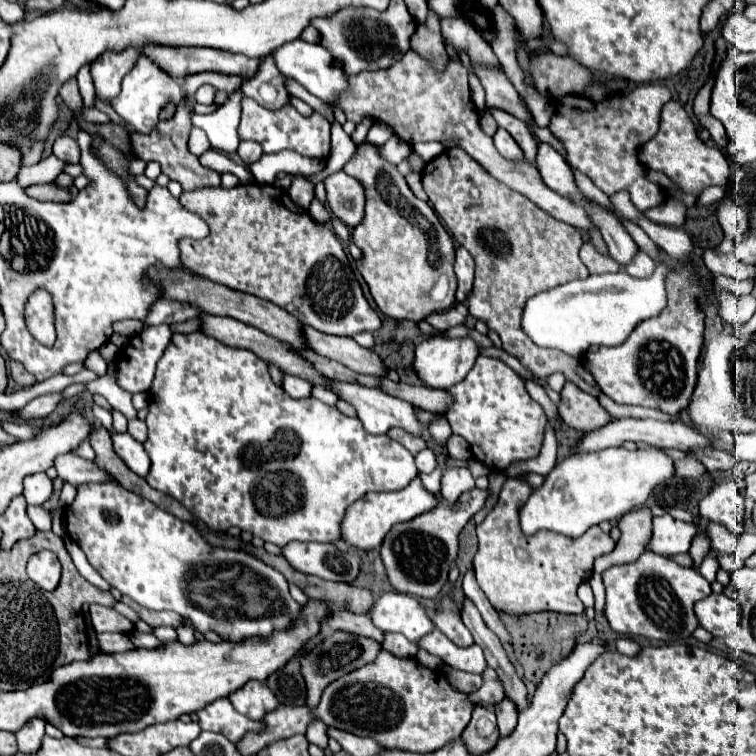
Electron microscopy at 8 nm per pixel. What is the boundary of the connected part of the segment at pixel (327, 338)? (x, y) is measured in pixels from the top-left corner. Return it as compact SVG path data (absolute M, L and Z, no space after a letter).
M302 324L302 334L306 340L306 348L336 360L344 366L348 366L354 372L360 374L374 374L374 376L384 376L384 364L382 360L372 352L366 350L362 346L358 346L352 338L340 338L340 336L330 336L330 334L322 334L306 324Z

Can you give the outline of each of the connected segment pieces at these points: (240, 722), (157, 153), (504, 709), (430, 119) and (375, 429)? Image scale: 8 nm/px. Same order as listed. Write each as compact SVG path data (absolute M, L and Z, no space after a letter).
M220 698L212 704L208 704L204 710L198 712L200 728L202 730L214 730L230 738L234 744L246 736L248 732L262 732L266 730L264 722L254 722L246 716L242 716L228 698Z
M190 96L182 98L182 104L178 104L178 110L174 112L172 118L158 122L158 126L154 128L154 132L142 136L140 132L130 132L128 134L128 150L122 150L122 154L128 158L140 158L144 162L158 162L162 172L170 178L182 184L184 190L194 190L194 188L216 188L220 186L220 174L216 170L204 168L198 160L198 156L194 156L188 150L188 136L190 136L190 128L192 128L192 114L194 114L194 100Z
M506 698L496 704L496 716L498 716L498 728L500 728L500 736L506 736L508 732L512 732L516 728L516 718L518 718L518 708L514 708L514 704L510 704Z
M410 50L404 54L402 60L394 62L390 68L378 72L360 72L356 76L348 76L348 82L350 90L338 98L338 106L346 112L348 120L358 124L364 116L372 116L380 122L386 122L394 130L394 134L398 134L410 144L426 140L454 140L494 178L508 184L512 190L524 194L552 218L566 222L582 232L596 228L590 216L586 216L584 208L578 208L578 204L574 204L570 198L558 196L558 192L550 192L550 188L542 184L542 176L538 176L538 168L534 168L534 164L526 160L522 160L522 164L510 164L510 160L500 156L500 152L494 148L492 138L480 130L478 110L470 100L468 70L458 58L452 58L444 72L434 72L424 58Z
M334 382L334 388L338 392L338 398L350 402L356 410L358 410L358 418L362 420L366 432L370 434L386 434L392 426L400 426L416 436L422 436L426 438L428 442L428 448L434 448L432 444L432 438L428 434L428 428L422 426L414 414L414 404L410 402L404 402L400 398L394 398L394 396L388 396L384 394L382 390L376 390L376 388L366 388L366 386L360 386L360 384L346 384L346 382Z

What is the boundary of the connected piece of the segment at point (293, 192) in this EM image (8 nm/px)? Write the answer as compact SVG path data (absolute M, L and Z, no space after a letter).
M294 174L294 176L292 176L292 184L290 184L290 188L288 188L288 194L290 194L290 198L292 198L298 206L302 204L302 208L308 208L310 202L312 202L312 198L314 198L314 184L310 182L308 176L304 176L304 174Z

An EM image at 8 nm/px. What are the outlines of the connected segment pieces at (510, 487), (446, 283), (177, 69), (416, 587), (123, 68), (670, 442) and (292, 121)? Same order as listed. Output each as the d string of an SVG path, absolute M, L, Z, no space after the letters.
M508 478L502 486L498 504L488 512L482 524L476 526L478 534L478 552L474 556L474 574L478 580L478 586L490 600L490 604L506 612L510 616L522 616L530 612L564 612L564 614L580 614L584 610L584 604L576 596L576 588L580 586L582 580L586 580L592 574L592 564L598 556L610 554L614 550L614 540L610 534L602 532L600 526L588 528L580 538L568 538L556 532L536 532L534 536L524 536L520 532L518 524L518 510L524 506L528 496L532 494L532 488L516 478Z
M362 142L346 162L344 172L362 182L366 192L364 220L352 230L354 244L362 250L358 270L382 314L420 322L432 312L455 303L454 242L428 202L414 196L396 164L380 156L380 148Z
M146 44L146 48L142 48L142 56L150 56L158 68L166 68L166 72L174 78L186 78L190 74L212 70L238 74L246 80L258 70L258 60L214 48L158 48L158 44Z
M472 488L470 492L464 492L454 504L446 504L446 500L440 500L434 510L416 516L414 520L394 524L394 528L390 528L380 546L380 558L394 590L416 598L436 598L446 584L448 570L456 558L458 534L464 524L474 516L474 512L484 506L486 498L488 490Z
M126 48L126 52L104 52L92 62L90 72L96 94L102 100L108 102L120 92L120 82L130 72L130 68L134 68L134 60L138 60L138 50Z
M620 418L620 420L612 420L602 428L596 428L594 432L584 434L572 448L574 454L590 454L590 452L598 452L602 448L608 446L622 446L626 440L632 442L646 442L650 446L656 448L678 448L678 450L692 450L698 446L708 446L708 438L702 436L696 428L686 426L684 422L658 422L658 420L636 420L636 418Z
M252 98L242 100L242 122L240 122L240 140L256 140L264 152L280 152L280 150L294 150L308 158L326 160L330 154L330 122L312 112L312 116L298 114L290 104L282 106L280 110L268 110L254 102Z

